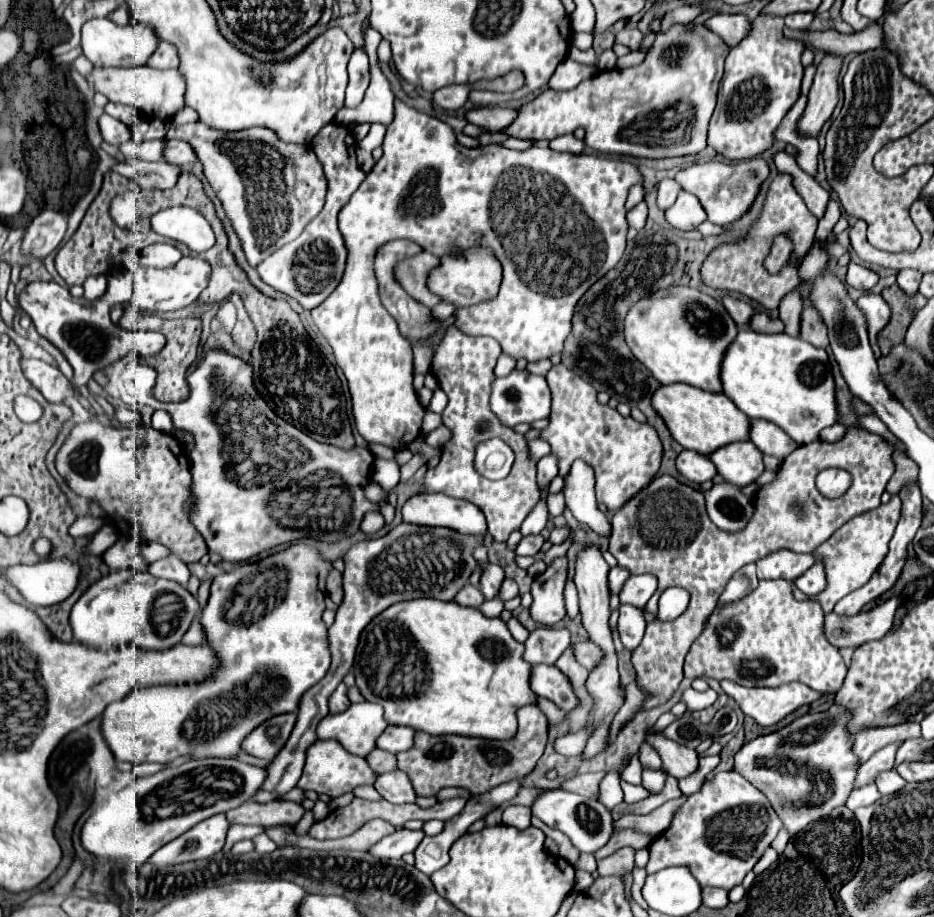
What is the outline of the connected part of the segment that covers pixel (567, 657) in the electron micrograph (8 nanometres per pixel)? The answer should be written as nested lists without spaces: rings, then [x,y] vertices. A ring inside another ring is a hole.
[[[567,649],[555,663],[555,667],[569,679],[569,683],[573,685],[573,689],[585,685],[587,681],[587,671],[575,661],[575,657],[571,657],[571,649]]]

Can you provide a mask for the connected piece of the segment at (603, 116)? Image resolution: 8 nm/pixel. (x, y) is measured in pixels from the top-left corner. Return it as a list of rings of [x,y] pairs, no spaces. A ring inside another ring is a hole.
[[[657,17],[657,19],[653,19],[651,21],[651,33],[655,33],[655,41],[653,41],[653,45],[649,47],[649,51],[647,51],[647,55],[645,55],[645,59],[643,59],[643,63],[639,63],[639,65],[635,65],[635,67],[629,67],[629,69],[611,69],[611,71],[599,71],[597,75],[593,75],[593,77],[589,77],[589,79],[585,79],[585,81],[581,81],[575,89],[571,89],[571,91],[553,91],[553,89],[547,89],[547,91],[543,91],[543,93],[539,93],[531,103],[527,103],[525,107],[521,107],[521,111],[519,111],[519,117],[517,117],[517,121],[509,127],[509,129],[505,129],[505,133],[507,135],[511,135],[511,137],[519,137],[519,139],[547,139],[547,141],[551,141],[551,139],[555,139],[555,137],[561,137],[561,135],[565,135],[565,133],[571,133],[571,131],[575,131],[577,127],[583,127],[585,131],[587,131],[587,135],[585,135],[585,145],[589,145],[591,149],[595,149],[595,151],[599,151],[599,153],[607,153],[607,155],[631,155],[631,157],[647,157],[647,159],[661,159],[661,157],[681,157],[681,155],[697,155],[699,151],[703,151],[705,147],[707,147],[707,132],[709,127],[709,122],[711,119],[711,115],[713,115],[713,109],[715,109],[715,97],[717,97],[717,87],[719,87],[719,73],[721,73],[721,55],[727,55],[727,51],[729,51],[729,47],[727,45],[723,45],[723,41],[719,39],[719,37],[715,37],[713,33],[709,35],[709,43],[705,41],[705,37],[701,35],[701,33],[697,33],[695,29],[695,25],[681,25],[681,23],[677,23],[677,25],[673,25],[673,27],[669,27],[669,31],[661,31],[661,21],[663,21],[663,17]],[[679,101],[691,101],[691,105],[695,105],[695,125],[691,127],[691,133],[683,139],[683,141],[673,141],[673,137],[659,137],[657,139],[657,133],[655,133],[655,125],[653,125],[653,129],[647,129],[647,117],[649,115],[653,115],[653,113],[659,113],[659,111],[663,111],[663,109],[669,109],[671,105],[679,105]]]

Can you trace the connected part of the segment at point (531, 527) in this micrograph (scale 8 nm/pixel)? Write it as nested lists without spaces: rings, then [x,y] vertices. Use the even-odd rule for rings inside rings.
[[[539,499],[537,505],[529,511],[525,521],[521,523],[521,533],[523,535],[537,535],[545,527],[547,519],[549,519],[549,515],[547,515],[547,501]]]

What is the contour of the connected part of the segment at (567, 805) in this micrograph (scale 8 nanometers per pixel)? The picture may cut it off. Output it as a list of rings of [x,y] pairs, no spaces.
[[[563,789],[543,791],[533,801],[531,811],[547,827],[559,829],[561,833],[565,833],[581,853],[595,853],[611,837],[611,813],[599,801],[591,801],[591,799],[581,797],[577,793],[571,793],[571,791],[563,791]]]

